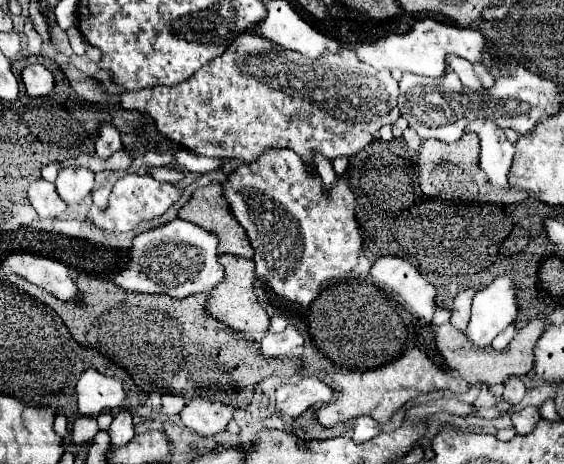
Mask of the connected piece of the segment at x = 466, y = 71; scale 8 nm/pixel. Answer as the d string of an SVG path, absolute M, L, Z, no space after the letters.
M451 55L451 59L447 59L449 67L459 75L461 81L467 81L467 85L479 85L479 77L473 73L471 63L467 63L467 59L459 59L457 55Z

